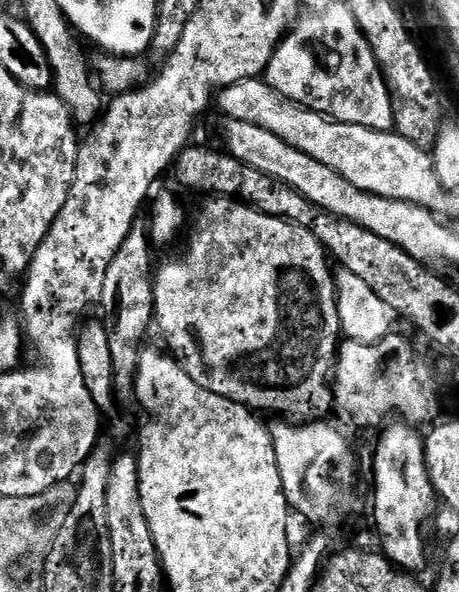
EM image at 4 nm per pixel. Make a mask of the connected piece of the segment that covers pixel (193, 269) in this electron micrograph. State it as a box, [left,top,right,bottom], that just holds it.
[153,196,343,420]

